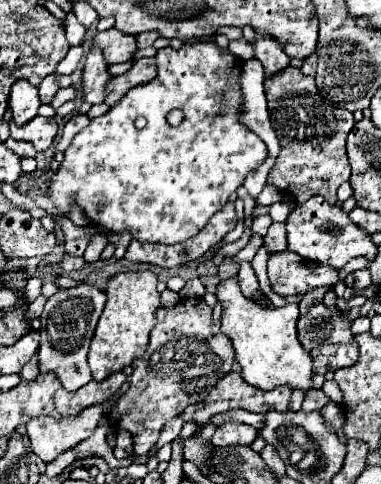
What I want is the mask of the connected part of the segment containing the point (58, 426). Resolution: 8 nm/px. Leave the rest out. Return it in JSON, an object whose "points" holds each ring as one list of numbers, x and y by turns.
{"points":[[102,405,88,407,82,415,74,419,62,417,56,421,54,417,38,417,26,423,26,433,30,437,30,447,42,463,52,463,60,453,76,447,80,441,88,439,104,417]]}

